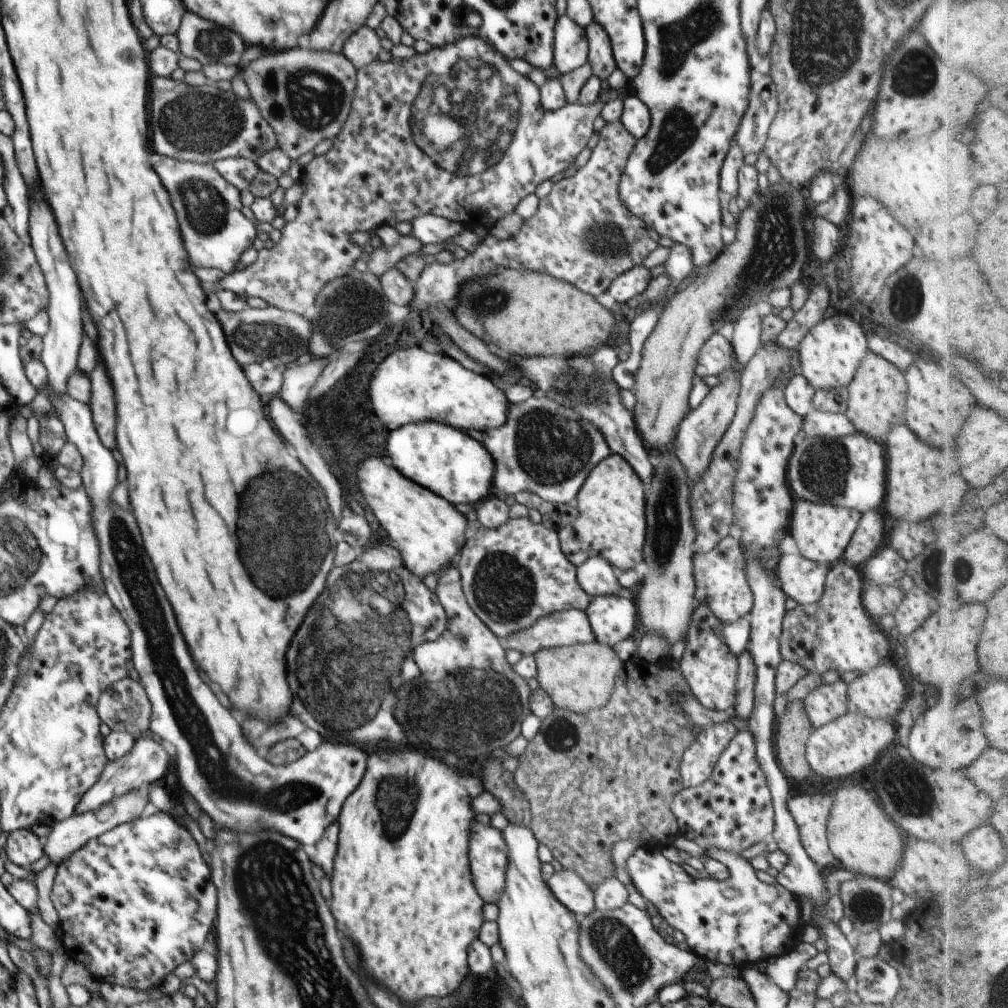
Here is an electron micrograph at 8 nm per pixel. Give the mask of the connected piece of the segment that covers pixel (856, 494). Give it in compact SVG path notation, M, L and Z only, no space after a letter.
M862 433L830 437L805 437L795 444L787 464L788 484L794 496L816 504L831 504L858 512L878 511L887 489L884 446Z

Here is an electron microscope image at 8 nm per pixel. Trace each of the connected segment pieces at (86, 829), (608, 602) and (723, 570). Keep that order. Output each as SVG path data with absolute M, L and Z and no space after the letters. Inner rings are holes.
M127 793L120 797L115 797L110 803L104 804L94 811L69 817L59 824L52 826L50 836L43 839L43 852L50 859L50 863L58 866L70 859L80 848L83 848L91 839L99 838L102 834L109 832L112 828L123 823L136 821L150 811L147 799L135 793Z
M628 595L591 597L585 613L595 640L601 645L613 648L614 645L631 642L637 608Z
M724 537L710 552L696 553L693 558L695 576L695 600L708 607L722 624L727 625L750 614L753 592L747 579L747 560L738 540Z

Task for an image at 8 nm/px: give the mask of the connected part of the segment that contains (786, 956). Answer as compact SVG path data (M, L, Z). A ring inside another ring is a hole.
M798 940L788 952L766 960L768 967L765 974L773 984L789 993L797 983L798 975L805 968L806 962L818 953L810 943Z

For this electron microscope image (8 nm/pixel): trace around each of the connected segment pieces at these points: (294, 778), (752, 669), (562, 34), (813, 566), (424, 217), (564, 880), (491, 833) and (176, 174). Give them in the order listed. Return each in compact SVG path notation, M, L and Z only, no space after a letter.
M70 395L51 397L58 419L65 426L68 441L74 443L83 458L83 467L79 472L86 492L90 495L93 504L93 525L97 532L101 550L100 570L103 576L105 593L110 597L112 604L120 611L122 618L131 630L131 649L133 668L141 678L141 684L151 702L151 720L149 732L160 736L162 740L174 744L176 748L176 766L180 772L182 786L186 792L200 804L201 810L206 813L216 826L228 828L234 832L260 832L260 830L276 830L284 836L298 840L300 844L316 844L324 835L325 829L330 827L341 814L346 796L350 796L367 770L367 758L364 750L354 744L334 744L324 742L316 750L308 752L300 760L288 766L272 766L264 758L256 754L256 750L244 740L242 730L228 708L220 704L208 684L200 678L184 638L178 630L174 612L170 602L164 596L160 582L156 580L154 566L144 550L140 530L136 526L136 518L130 512L124 512L110 496L118 484L118 464L110 450L106 450L100 442L93 423L93 414L90 407L83 402L74 400Z
M748 648L737 656L739 662L737 672L737 695L735 700L734 712L739 718L748 720L754 708L756 665L753 656Z
M566 14L557 20L553 47L553 64L562 74L572 72L589 60L589 42L585 28Z
M802 554L782 555L776 568L778 585L798 605L817 603L824 594L830 566L811 561Z
M419 214L410 220L412 226L411 235L418 238L423 245L440 244L454 236L458 236L463 230L468 230L462 223L448 220L434 214Z
M563 869L546 877L552 894L574 914L590 914L595 908L594 888L574 871Z
M474 822L469 840L469 865L473 883L485 903L497 903L505 889L509 865L508 845L502 831Z
M160 158L154 164L154 170L170 192L188 262L194 268L220 269L226 275L236 272L243 252L251 248L257 238L254 224L242 214L238 188L220 176L212 163L192 164L174 158Z

